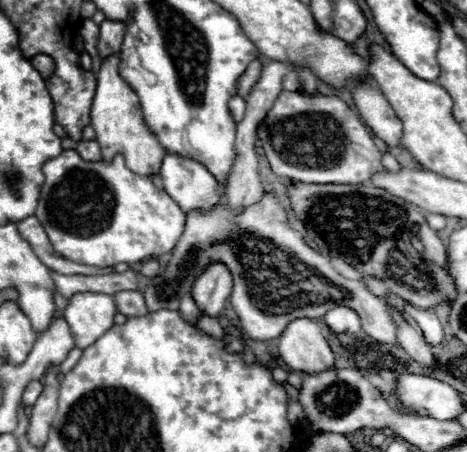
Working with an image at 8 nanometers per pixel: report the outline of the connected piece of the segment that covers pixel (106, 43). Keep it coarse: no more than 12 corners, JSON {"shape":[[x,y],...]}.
{"shape":[[100,24],[98,52],[102,58],[120,52],[126,24]]}

